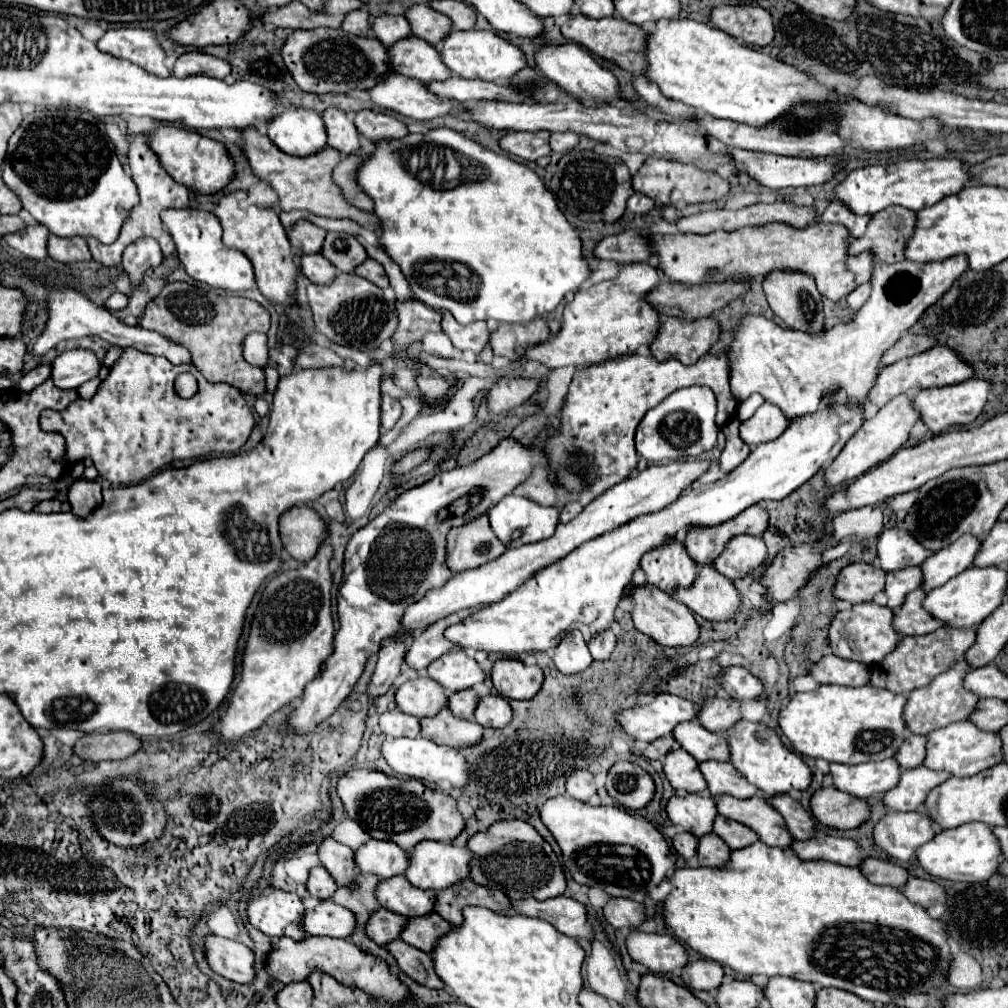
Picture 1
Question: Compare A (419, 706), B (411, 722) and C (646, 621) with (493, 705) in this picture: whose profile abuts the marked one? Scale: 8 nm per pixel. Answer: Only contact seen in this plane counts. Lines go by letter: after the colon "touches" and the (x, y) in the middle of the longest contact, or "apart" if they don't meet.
A: apart
B: apart
C: apart

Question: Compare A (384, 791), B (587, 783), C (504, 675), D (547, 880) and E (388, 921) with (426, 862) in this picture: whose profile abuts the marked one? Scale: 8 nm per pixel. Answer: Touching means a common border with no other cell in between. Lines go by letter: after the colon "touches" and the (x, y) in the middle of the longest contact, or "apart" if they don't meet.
A: touches (429, 839)
B: apart
C: apart
D: touches (471, 860)
E: apart

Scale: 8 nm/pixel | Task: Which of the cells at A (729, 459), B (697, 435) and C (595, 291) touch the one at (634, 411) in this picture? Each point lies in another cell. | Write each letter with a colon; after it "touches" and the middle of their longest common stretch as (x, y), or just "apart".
A: touches (729, 422)
B: touches (668, 396)
C: touches (611, 359)

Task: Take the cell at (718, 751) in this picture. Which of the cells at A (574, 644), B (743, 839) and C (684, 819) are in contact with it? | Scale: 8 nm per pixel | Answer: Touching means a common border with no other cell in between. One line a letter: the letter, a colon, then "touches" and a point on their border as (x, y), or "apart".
A: apart
B: apart
C: apart

